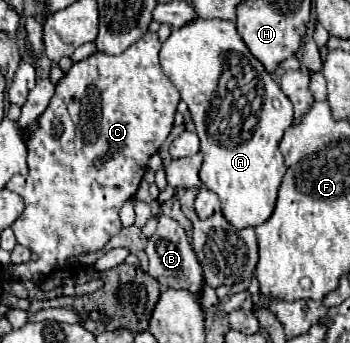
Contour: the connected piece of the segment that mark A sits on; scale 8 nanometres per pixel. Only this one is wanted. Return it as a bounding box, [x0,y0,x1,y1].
[160,19,292,229]

